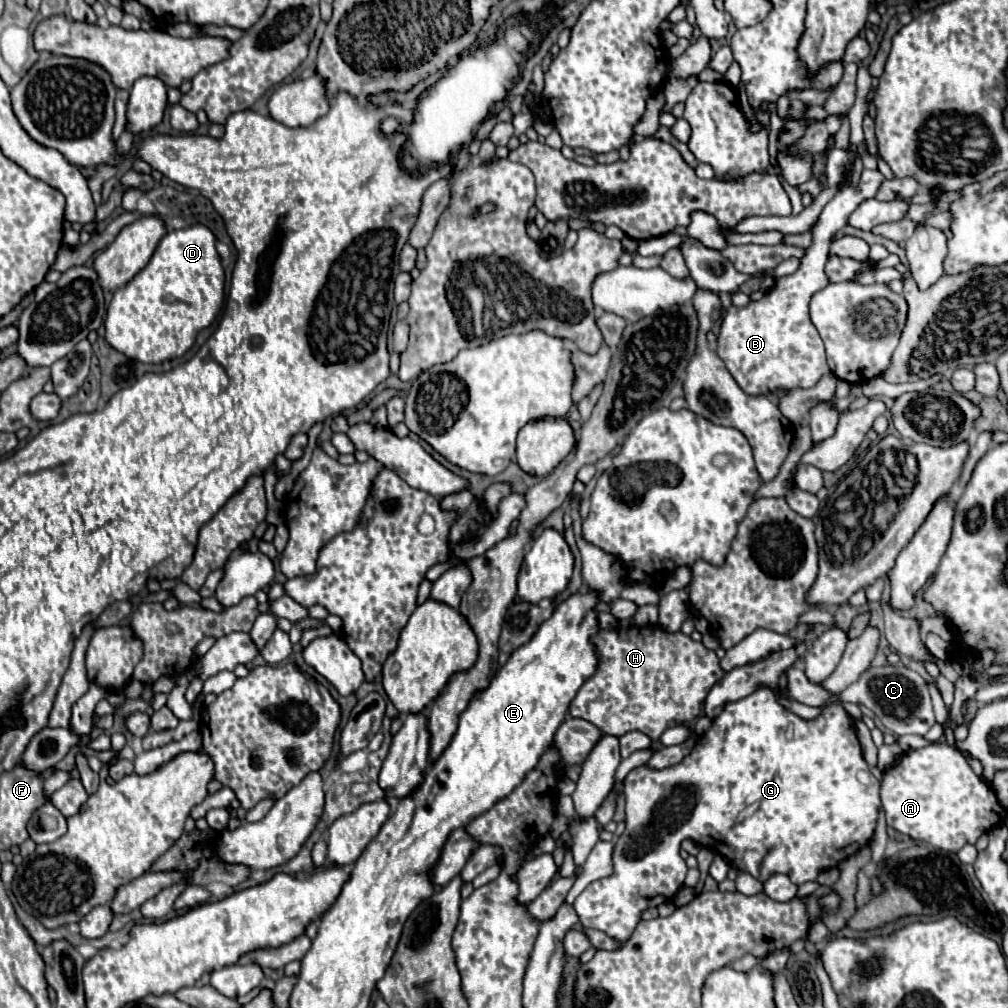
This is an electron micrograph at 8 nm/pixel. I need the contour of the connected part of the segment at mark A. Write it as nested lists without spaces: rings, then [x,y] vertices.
[[[949,745],[907,751],[897,765],[885,771],[881,801],[889,827],[949,853],[975,843],[985,831],[997,827],[1007,817],[991,785],[973,773],[959,749]]]

